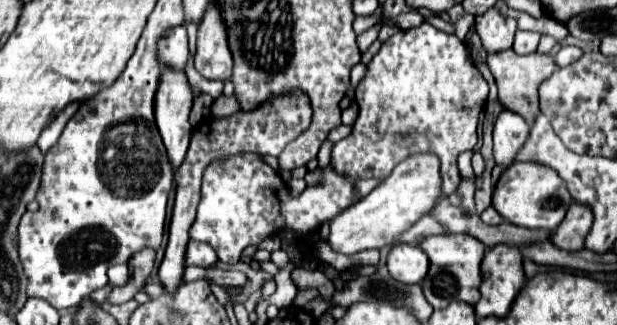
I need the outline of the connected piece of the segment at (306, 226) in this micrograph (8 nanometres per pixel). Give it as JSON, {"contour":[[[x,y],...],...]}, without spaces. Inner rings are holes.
{"contour":[[[237,153],[215,161],[205,169],[201,203],[189,235],[195,241],[209,243],[219,261],[237,263],[245,247],[257,245],[265,237],[279,233],[283,227],[291,227],[297,235],[307,235],[353,205],[353,183],[331,167],[309,171],[305,181],[305,191],[293,199],[281,177],[255,153]]]}

